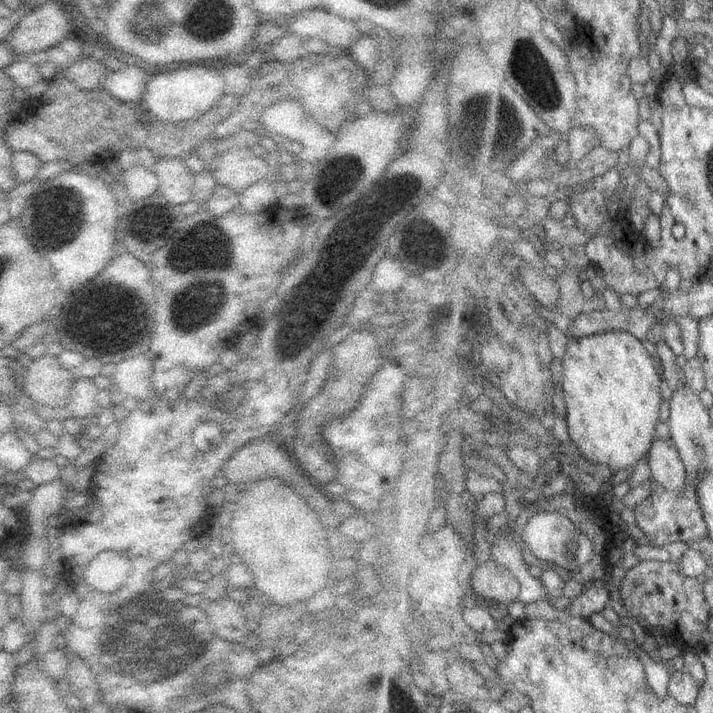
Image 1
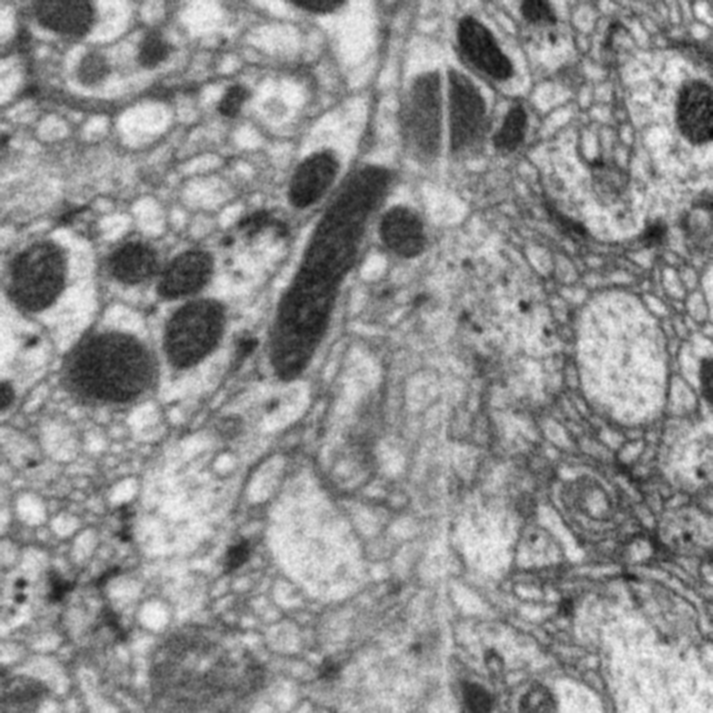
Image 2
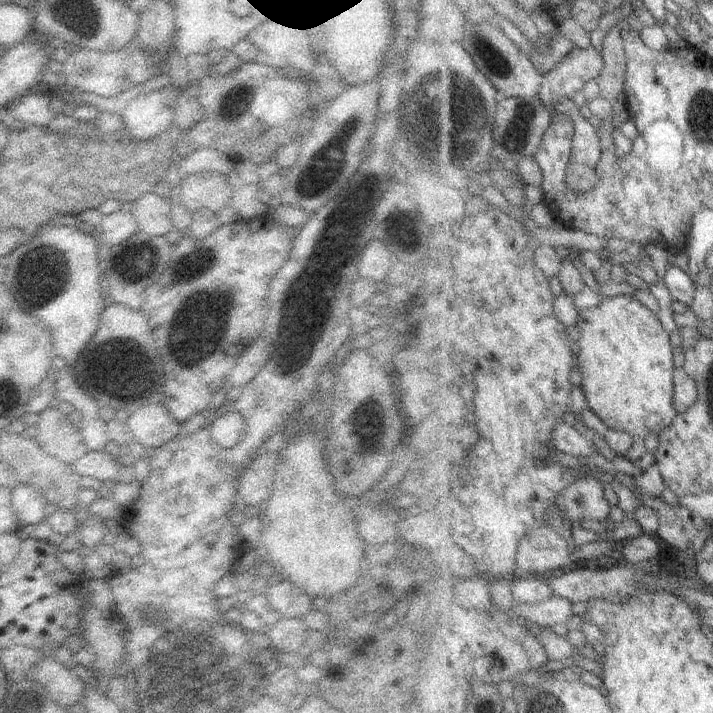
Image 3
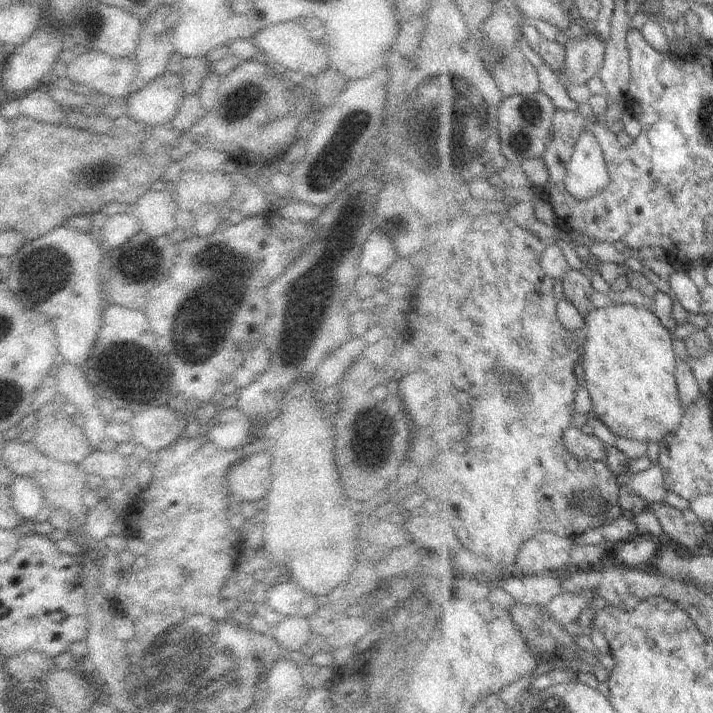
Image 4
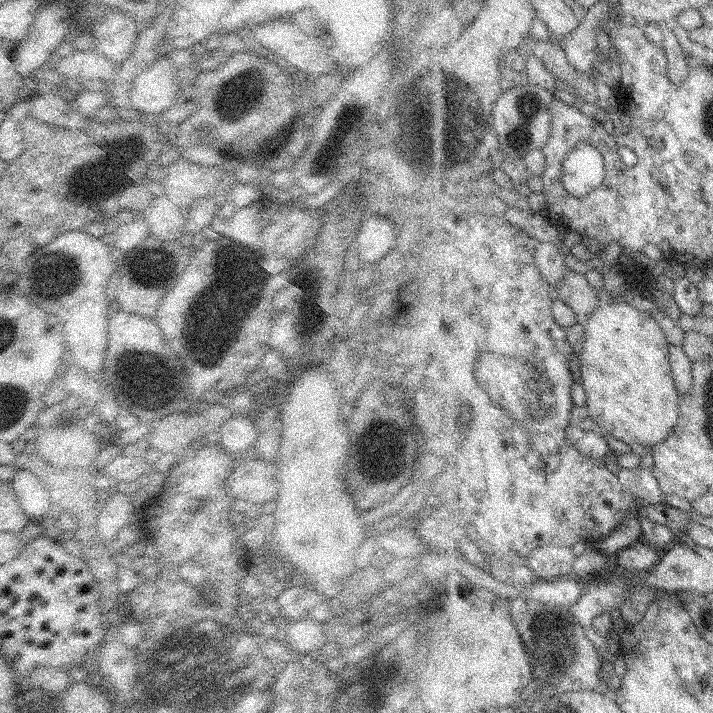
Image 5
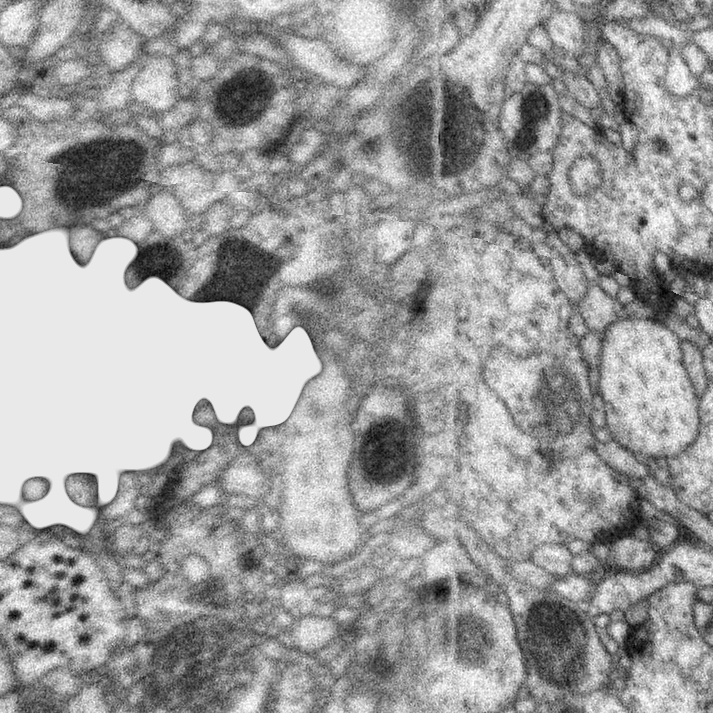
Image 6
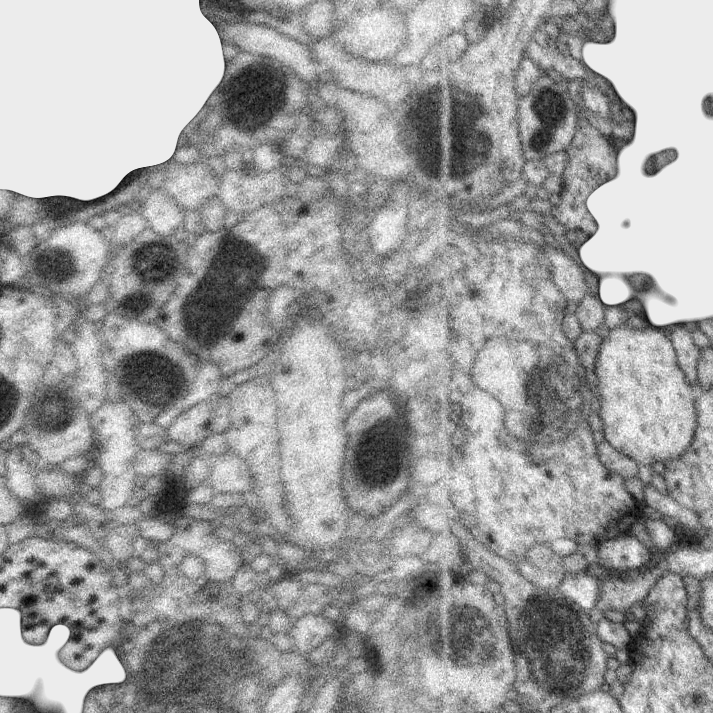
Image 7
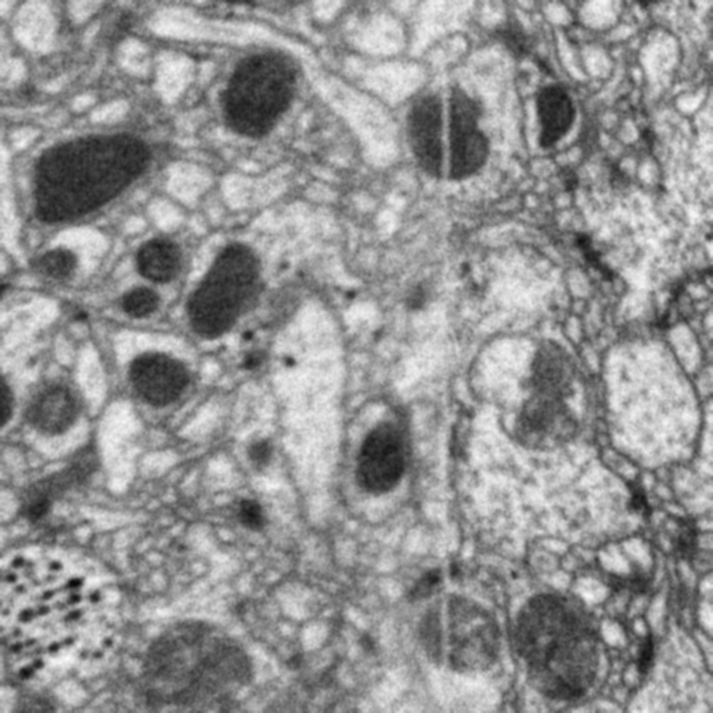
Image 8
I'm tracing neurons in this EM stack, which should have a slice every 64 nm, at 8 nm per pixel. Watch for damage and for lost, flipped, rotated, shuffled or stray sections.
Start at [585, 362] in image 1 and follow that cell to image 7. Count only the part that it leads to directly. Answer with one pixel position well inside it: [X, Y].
[649, 408]

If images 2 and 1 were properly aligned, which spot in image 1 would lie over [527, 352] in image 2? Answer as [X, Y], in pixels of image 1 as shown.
[525, 384]

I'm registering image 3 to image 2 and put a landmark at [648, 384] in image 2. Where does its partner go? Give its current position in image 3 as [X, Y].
[648, 384]

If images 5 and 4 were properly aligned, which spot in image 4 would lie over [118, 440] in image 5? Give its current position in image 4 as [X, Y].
[111, 435]

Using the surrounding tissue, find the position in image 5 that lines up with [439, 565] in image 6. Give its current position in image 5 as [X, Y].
[439, 568]

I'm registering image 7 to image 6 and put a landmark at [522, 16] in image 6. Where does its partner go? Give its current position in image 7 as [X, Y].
[529, 18]

